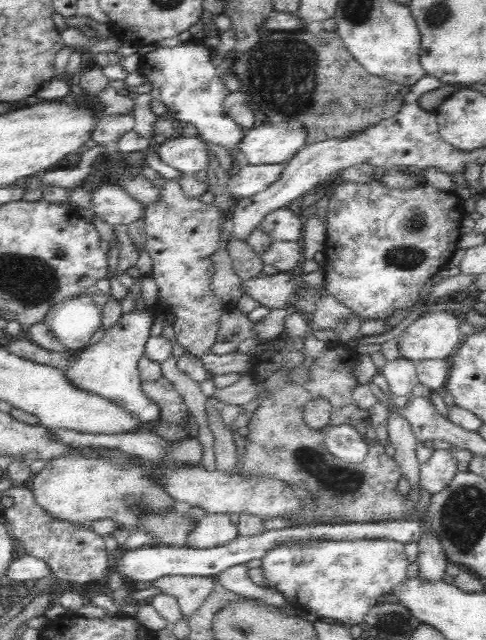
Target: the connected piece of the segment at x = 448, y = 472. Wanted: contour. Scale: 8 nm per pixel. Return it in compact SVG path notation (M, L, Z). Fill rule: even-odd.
M437 445L432 457L421 465L421 489L430 493L431 497L444 491L457 474L456 462L446 450L446 446Z

